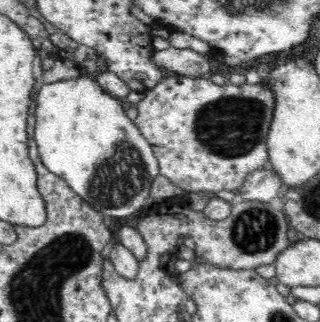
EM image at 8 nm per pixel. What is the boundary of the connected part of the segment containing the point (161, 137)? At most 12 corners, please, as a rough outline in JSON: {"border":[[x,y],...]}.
{"border":[[167,76],[133,123],[189,193],[269,165],[274,92]]}

